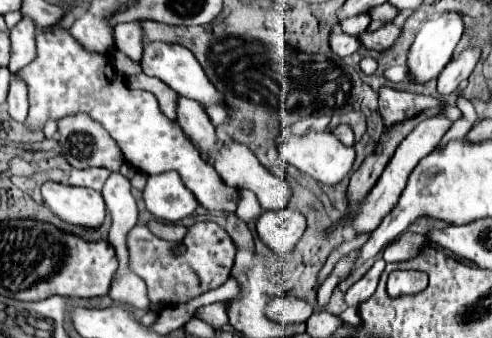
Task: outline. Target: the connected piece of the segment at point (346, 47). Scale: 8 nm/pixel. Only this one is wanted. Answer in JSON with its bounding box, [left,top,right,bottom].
[329,29,361,57]

